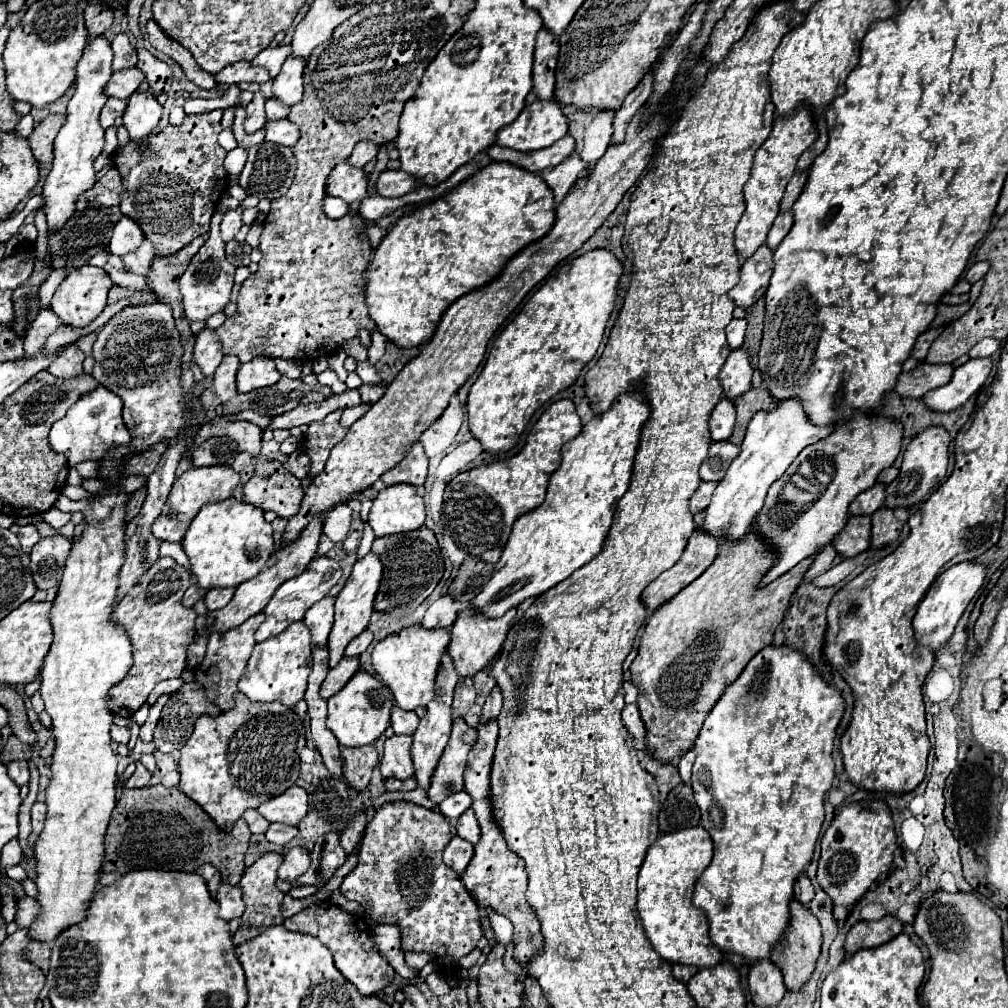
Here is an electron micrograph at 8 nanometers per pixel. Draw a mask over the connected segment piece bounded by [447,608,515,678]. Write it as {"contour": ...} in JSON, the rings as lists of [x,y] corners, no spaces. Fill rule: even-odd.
{"contour":[[[465,608],[457,616],[457,620],[451,628],[451,644],[449,644],[447,652],[453,658],[457,674],[463,676],[463,678],[475,676],[477,672],[481,672],[483,668],[487,668],[493,662],[493,658],[499,654],[499,650],[503,646],[509,624],[515,618],[515,612],[507,612],[501,620],[479,620],[479,618],[481,616],[473,616],[473,612],[469,612],[469,608]]]}

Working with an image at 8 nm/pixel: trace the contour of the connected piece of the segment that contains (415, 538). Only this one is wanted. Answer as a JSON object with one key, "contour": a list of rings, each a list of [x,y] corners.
{"contour":[[[425,526],[407,534],[375,538],[373,552],[381,554],[383,558],[383,580],[375,598],[375,610],[395,618],[411,614],[433,592],[445,570],[435,534]]]}

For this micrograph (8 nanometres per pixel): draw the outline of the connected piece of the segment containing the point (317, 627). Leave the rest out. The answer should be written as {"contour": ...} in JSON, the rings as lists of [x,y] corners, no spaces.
{"contour":[[[325,598],[321,600],[321,604],[315,604],[303,618],[307,628],[311,630],[313,644],[321,648],[327,646],[327,638],[333,626],[333,604],[335,604],[335,598]]]}

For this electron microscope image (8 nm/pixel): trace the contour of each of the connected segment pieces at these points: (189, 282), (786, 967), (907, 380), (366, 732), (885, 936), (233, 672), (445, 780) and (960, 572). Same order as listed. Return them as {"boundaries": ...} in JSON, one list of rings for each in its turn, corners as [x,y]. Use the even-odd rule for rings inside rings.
{"boundaries":[[[[217,208],[215,214],[213,214],[213,218],[211,218],[209,238],[199,248],[199,252],[191,258],[187,270],[179,278],[179,288],[181,288],[181,294],[183,294],[185,316],[191,322],[207,320],[209,316],[213,316],[217,312],[223,312],[223,308],[229,304],[229,296],[231,296],[231,288],[233,288],[235,266],[227,262],[227,258],[225,258],[225,242],[219,236],[219,222],[223,220],[223,216],[225,216],[225,210]]],[[[793,900],[789,928],[787,928],[785,936],[779,940],[777,948],[773,948],[773,952],[771,952],[771,962],[783,972],[787,990],[801,992],[801,988],[807,984],[809,976],[815,972],[819,954],[821,954],[821,942],[823,942],[823,936],[821,936],[821,926],[819,926],[817,918],[811,914],[809,908],[801,908],[801,904],[797,904],[797,900]]],[[[921,362],[913,372],[901,374],[895,384],[895,392],[905,398],[921,398],[929,390],[943,386],[949,382],[953,374],[953,366],[933,366],[927,362]]],[[[359,668],[355,676],[329,698],[329,716],[327,716],[327,728],[335,734],[339,746],[367,746],[375,742],[385,728],[389,726],[393,708],[393,698],[387,686],[383,686],[379,680],[375,680],[369,672]]],[[[885,916],[881,920],[873,922],[857,922],[851,926],[847,938],[845,938],[845,954],[853,956],[859,950],[865,948],[877,948],[891,938],[895,938],[903,930],[903,924],[895,916]]],[[[259,612],[255,616],[251,616],[249,620],[245,620],[241,626],[237,628],[231,628],[227,632],[215,632],[209,636],[209,642],[207,642],[207,654],[205,658],[197,664],[197,668],[193,668],[193,674],[195,674],[195,682],[203,686],[207,698],[219,706],[221,710],[231,710],[233,708],[233,694],[237,692],[237,682],[245,670],[245,664],[251,656],[251,650],[255,646],[255,638],[253,638],[253,632],[259,628],[259,624],[265,620],[265,614]]],[[[457,718],[453,722],[451,738],[435,768],[431,788],[427,790],[427,796],[435,804],[441,804],[447,796],[463,790],[463,770],[465,770],[467,754],[469,754],[471,746],[475,744],[475,740],[477,740],[475,728],[467,726],[463,718]]],[[[961,562],[957,566],[951,566],[945,570],[927,590],[925,598],[919,602],[915,618],[913,618],[913,630],[915,630],[915,640],[921,646],[931,648],[937,652],[953,634],[959,618],[963,616],[967,604],[975,596],[975,592],[983,586],[985,580],[985,566],[983,564],[973,564],[973,562]]]]}

